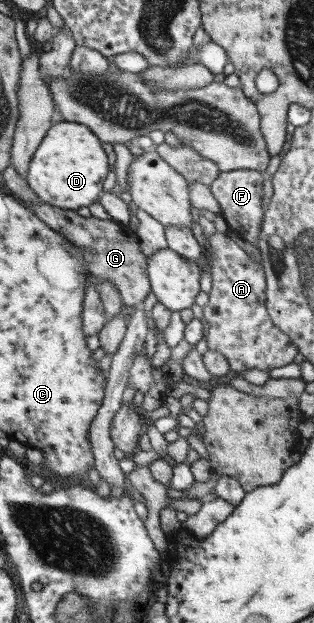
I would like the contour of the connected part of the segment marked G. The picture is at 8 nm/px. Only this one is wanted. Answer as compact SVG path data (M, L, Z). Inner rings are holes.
M44 201L39 206L30 204L30 209L50 229L63 235L80 252L82 260L87 263L89 273L100 280L107 279L113 283L120 294L124 307L142 305L151 291L148 277L148 262L146 255L140 250L139 241L130 237L126 231L112 219L103 220L94 216L80 216L77 210L62 209Z

